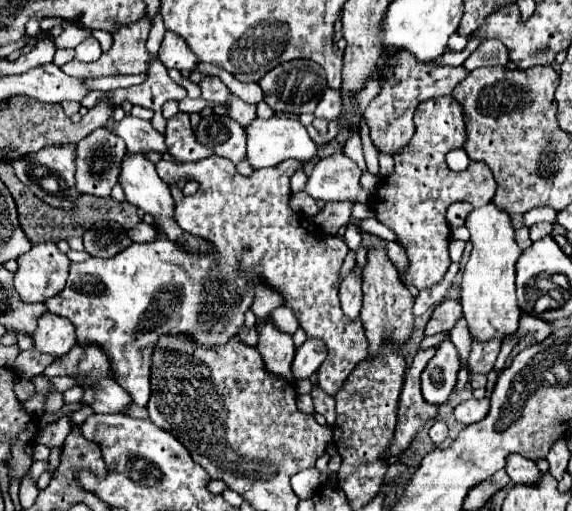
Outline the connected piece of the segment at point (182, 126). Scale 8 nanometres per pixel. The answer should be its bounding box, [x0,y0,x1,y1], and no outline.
[166,113,212,161]

